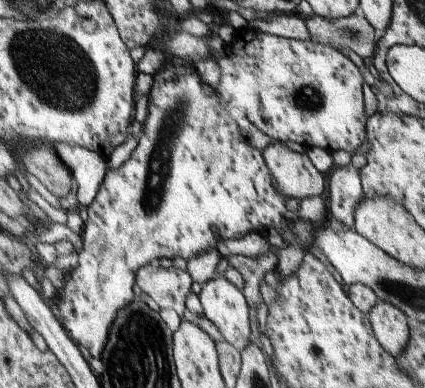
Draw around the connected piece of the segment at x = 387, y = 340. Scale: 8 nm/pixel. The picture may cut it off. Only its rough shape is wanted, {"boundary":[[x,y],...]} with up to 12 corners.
{"boundary":[[378,299],[368,316],[374,336],[395,358],[409,340],[406,314]]}

